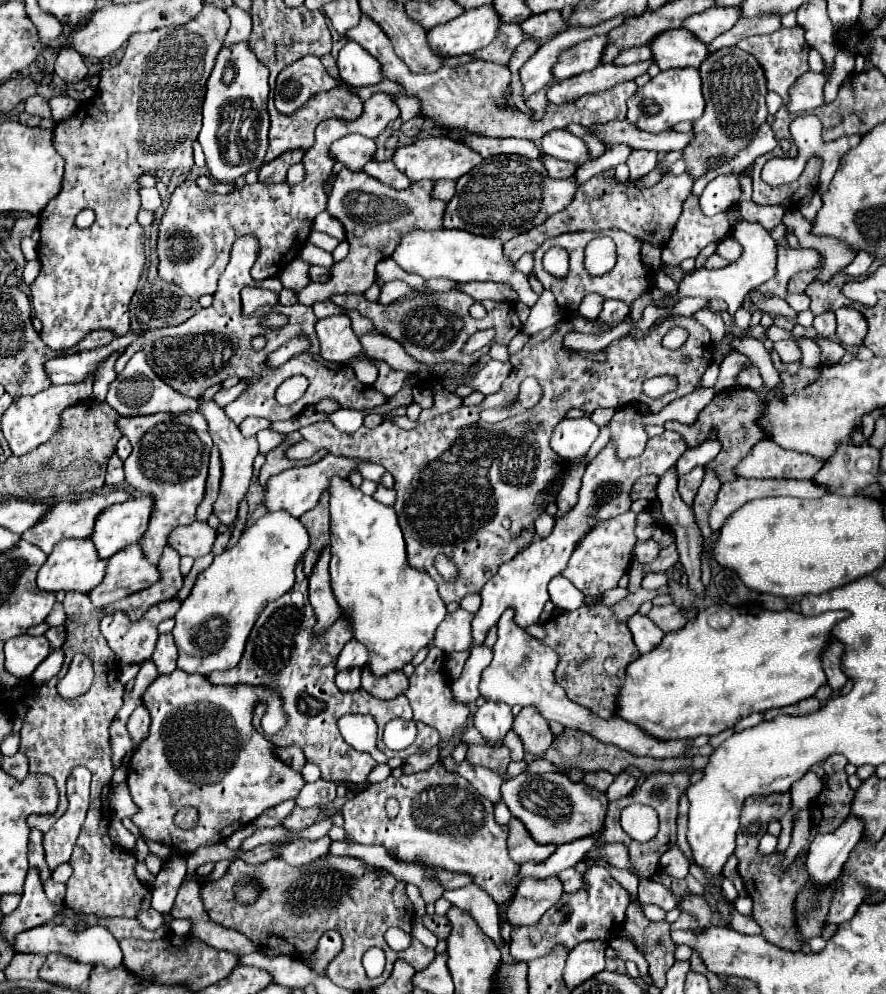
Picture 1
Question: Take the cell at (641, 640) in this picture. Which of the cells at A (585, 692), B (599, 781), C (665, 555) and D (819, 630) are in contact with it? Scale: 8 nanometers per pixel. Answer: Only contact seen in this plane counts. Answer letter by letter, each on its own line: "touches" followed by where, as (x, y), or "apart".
A: touches (631, 634)
B: apart
C: apart
D: touches (654, 647)

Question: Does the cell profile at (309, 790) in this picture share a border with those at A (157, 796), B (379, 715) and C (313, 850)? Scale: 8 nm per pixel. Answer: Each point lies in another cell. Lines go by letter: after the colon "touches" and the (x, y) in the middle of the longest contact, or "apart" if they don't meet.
A: touches (299, 792)
B: touches (327, 780)
C: apart

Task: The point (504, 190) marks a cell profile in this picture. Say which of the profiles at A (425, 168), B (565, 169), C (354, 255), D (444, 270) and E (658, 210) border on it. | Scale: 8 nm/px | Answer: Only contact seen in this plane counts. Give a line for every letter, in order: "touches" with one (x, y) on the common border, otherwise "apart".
A: touches (470, 169)
B: touches (557, 177)
C: touches (443, 215)
D: touches (474, 233)
E: touches (546, 219)

